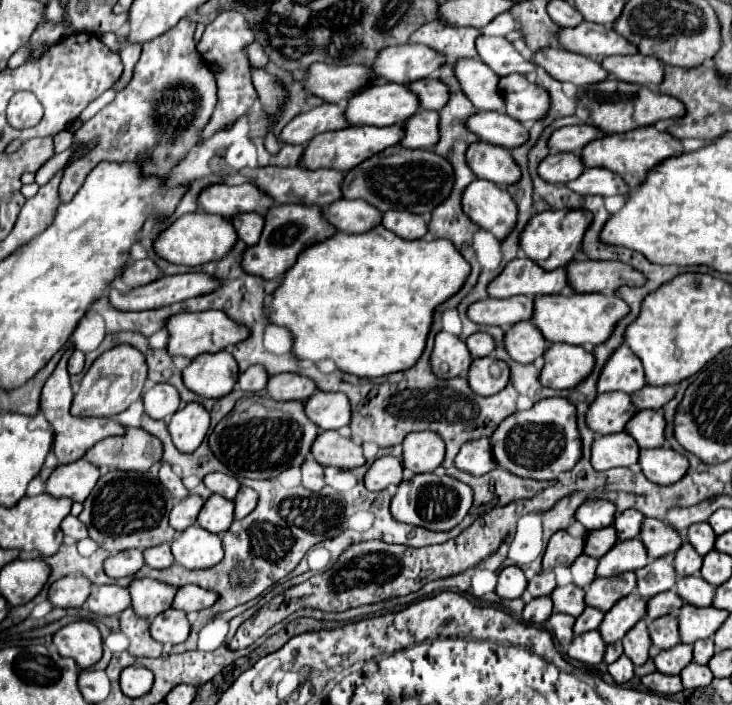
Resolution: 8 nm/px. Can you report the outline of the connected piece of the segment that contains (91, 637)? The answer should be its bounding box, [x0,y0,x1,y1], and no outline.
[54,622,102,670]

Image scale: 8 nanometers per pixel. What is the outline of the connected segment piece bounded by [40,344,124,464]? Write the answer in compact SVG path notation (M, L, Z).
M74 344L66 348L60 362L54 370L54 376L48 378L48 382L44 384L42 390L42 402L40 402L40 410L46 414L56 438L54 438L54 454L60 460L60 464L70 464L80 460L86 450L90 450L96 442L108 438L108 436L120 436L124 434L124 426L114 420L114 418L76 418L70 414L70 406L72 406L72 398L74 392L70 390L70 376L68 376L67 364L72 352L75 350Z

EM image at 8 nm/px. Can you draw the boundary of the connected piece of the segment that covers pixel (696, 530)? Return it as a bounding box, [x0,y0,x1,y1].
[688,522,716,554]

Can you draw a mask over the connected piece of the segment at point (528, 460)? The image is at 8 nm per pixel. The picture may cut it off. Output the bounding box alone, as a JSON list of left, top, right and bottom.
[490,396,582,480]

